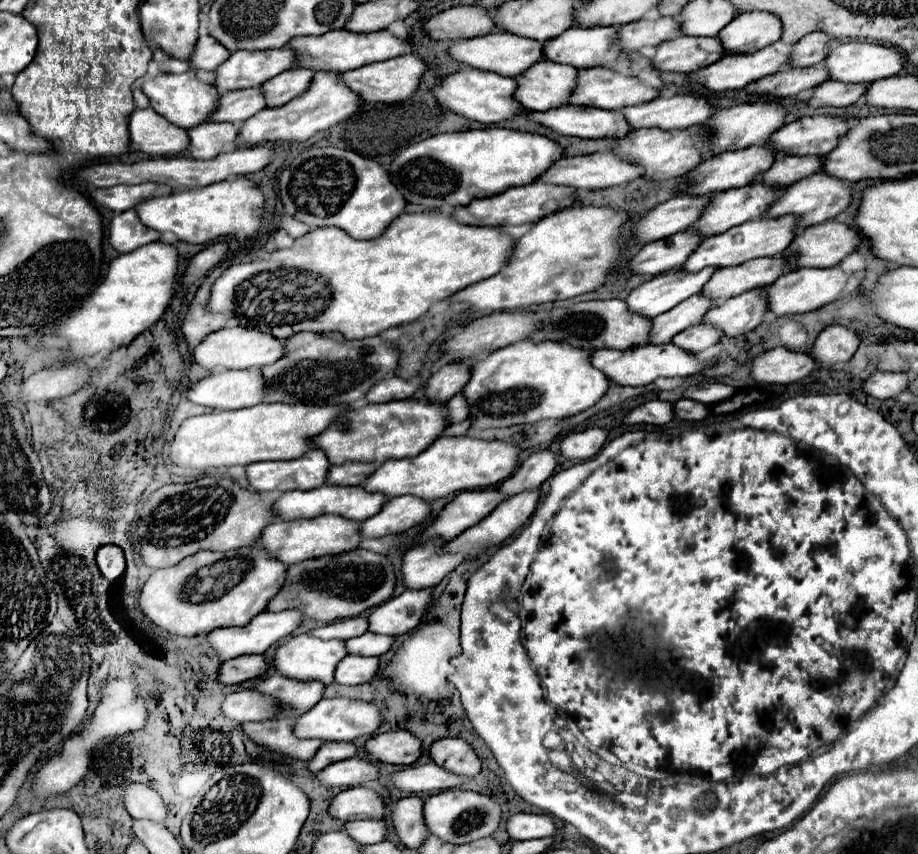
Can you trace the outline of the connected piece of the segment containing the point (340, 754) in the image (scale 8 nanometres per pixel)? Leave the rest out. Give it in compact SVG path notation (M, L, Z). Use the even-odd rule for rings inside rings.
M325 742L321 750L315 754L315 758L309 762L311 772L319 772L321 768L327 768L335 760L345 760L357 756L357 746L353 742L341 744L341 742Z

